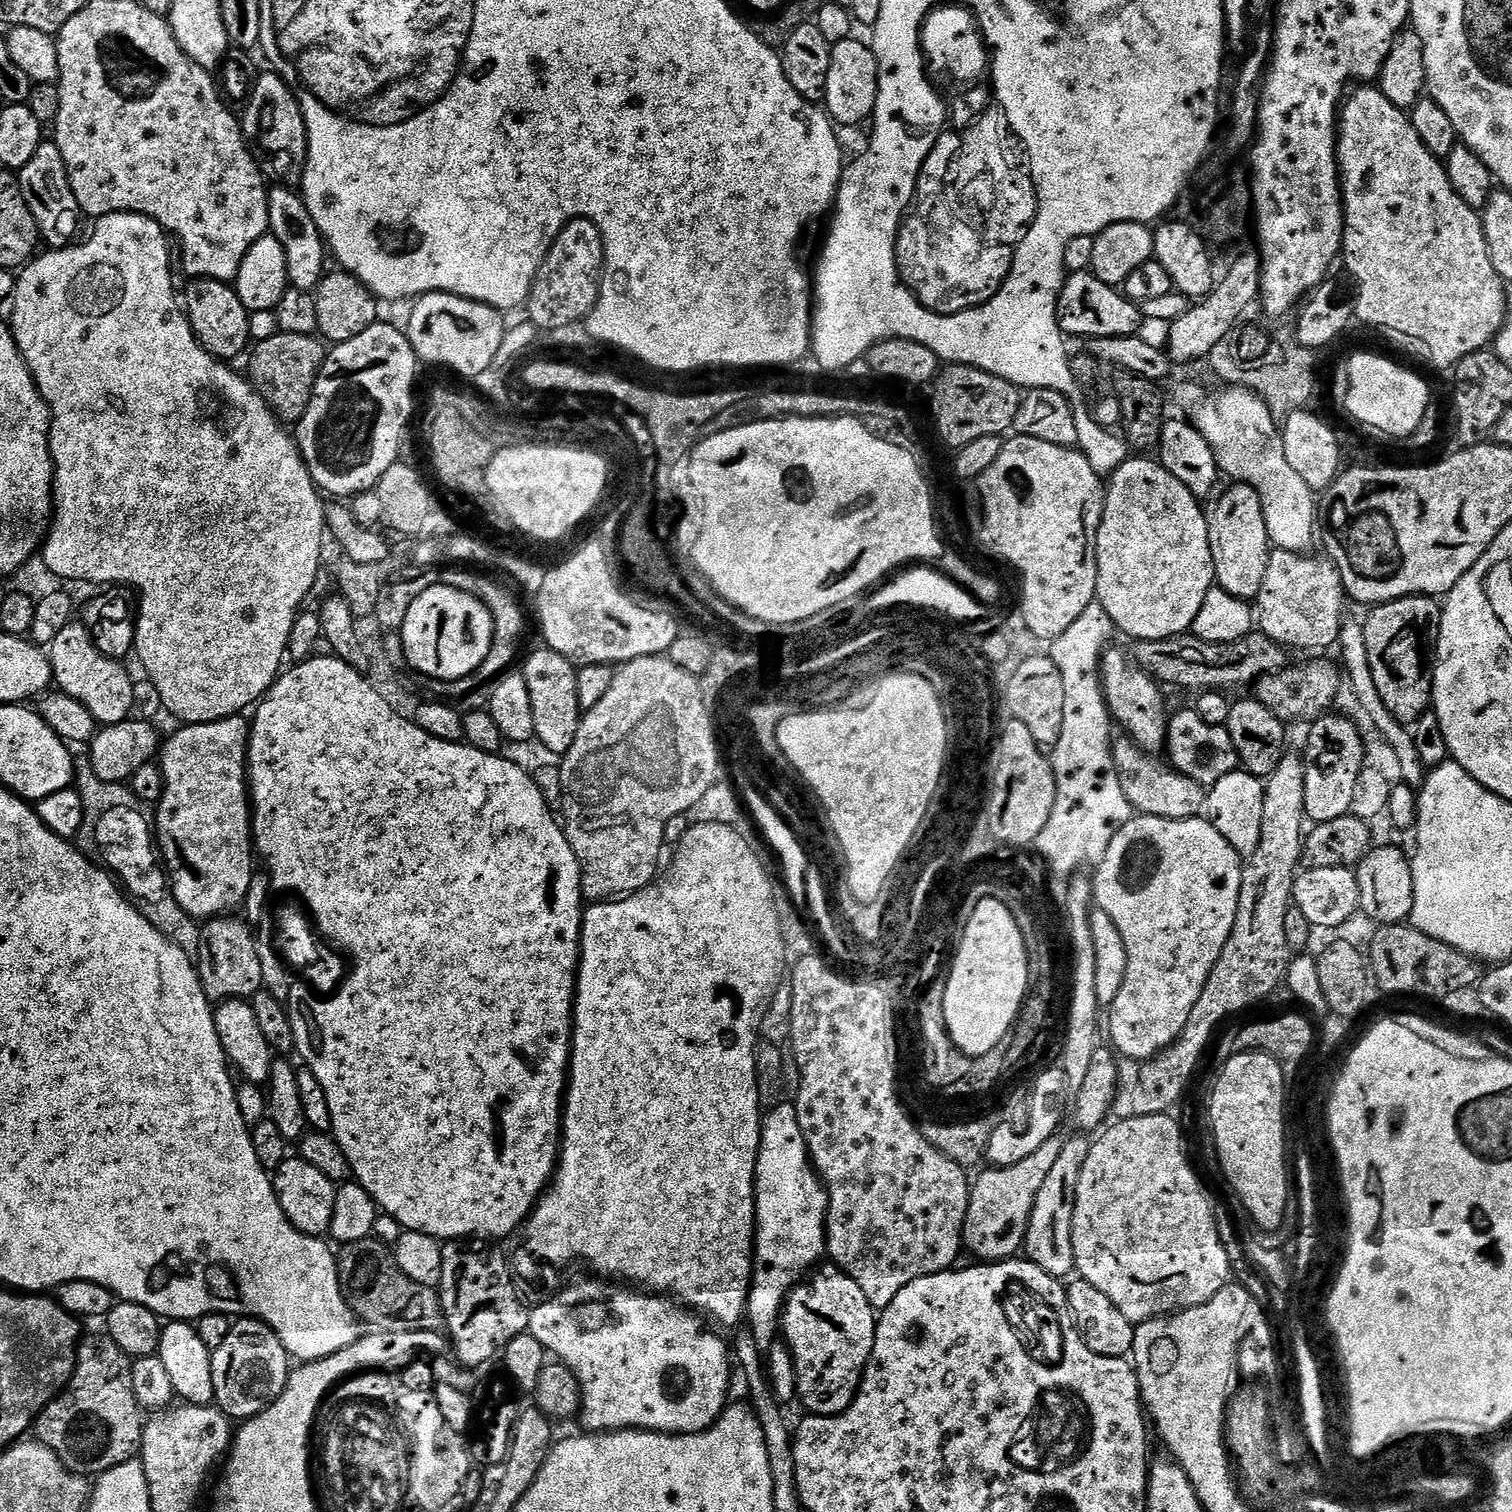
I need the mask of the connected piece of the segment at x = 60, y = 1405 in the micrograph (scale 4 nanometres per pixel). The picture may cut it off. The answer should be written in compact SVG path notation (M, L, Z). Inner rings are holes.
M106 1334L85 1335L76 1351L76 1369L72 1380L55 1400L46 1405L35 1422L35 1439L54 1450L60 1461L79 1476L95 1478L114 1466L122 1466L122 1462L137 1459L144 1437L146 1416L134 1394L132 1361L133 1357L126 1355L118 1346L118 1342L114 1342Z

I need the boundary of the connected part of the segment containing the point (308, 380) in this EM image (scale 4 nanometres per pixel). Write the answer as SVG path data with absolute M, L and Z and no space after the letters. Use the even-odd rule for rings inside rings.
M278 331L274 338L259 341L251 349L252 361L249 362L246 372L252 386L260 391L262 398L272 407L277 420L288 426L296 426L310 406L325 355L326 344L323 339Z

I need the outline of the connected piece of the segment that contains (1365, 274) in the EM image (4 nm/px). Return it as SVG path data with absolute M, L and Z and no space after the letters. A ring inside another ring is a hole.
M1356 86L1347 93L1346 99L1343 101L1340 114L1338 117L1338 139L1336 141L1336 159L1340 166L1342 173L1342 195L1344 198L1344 214L1346 217L1346 235L1344 238L1344 251L1342 253L1342 264L1348 267L1350 275L1356 279L1356 300L1354 299L1355 319L1361 320L1364 324L1369 324L1372 328L1385 328L1388 332L1397 332L1400 336L1409 336L1412 340L1417 340L1420 344L1425 344L1428 347L1428 352L1432 355L1432 360L1440 368L1448 368L1448 370L1455 369L1457 364L1462 362L1462 358L1466 358L1475 352L1483 352L1495 341L1496 335L1502 330L1505 320L1509 319L1510 312L1508 312L1508 296L1504 293L1506 288L1505 281L1501 280L1498 270L1494 270L1494 262L1490 258L1490 250L1488 249L1488 239L1484 233L1484 221L1481 213L1477 209L1471 208L1470 205L1460 197L1454 190L1454 186L1448 177L1447 167L1439 160L1434 158L1434 154L1430 154L1430 150L1426 150L1426 146L1422 146L1422 138L1418 138L1418 130L1414 130L1412 125L1412 117L1407 111L1398 106L1394 106L1394 102L1390 102L1390 98L1386 98L1386 94L1380 92L1379 87L1376 86Z

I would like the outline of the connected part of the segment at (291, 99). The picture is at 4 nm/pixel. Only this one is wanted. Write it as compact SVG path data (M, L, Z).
M261 71L256 77L252 99L247 101L246 108L248 108L246 132L254 145L254 155L260 165L260 171L269 181L283 181L280 179L284 176L284 164L303 166L308 161L306 122L302 118L302 106L295 91L286 82L282 82L277 72Z

